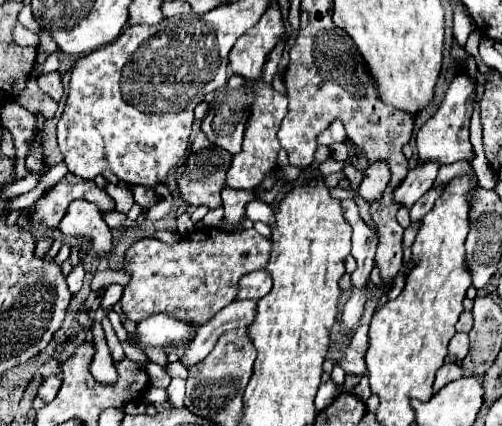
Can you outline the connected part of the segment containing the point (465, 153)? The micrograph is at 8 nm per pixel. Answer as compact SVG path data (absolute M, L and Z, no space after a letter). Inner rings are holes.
M457 74L453 78L439 110L417 132L415 142L417 142L419 162L441 162L441 166L443 166L443 164L453 164L457 160L473 158L471 156L473 148L469 142L469 118L473 114L473 102L475 102L473 90L475 90L475 86L473 86L473 80L469 74Z

